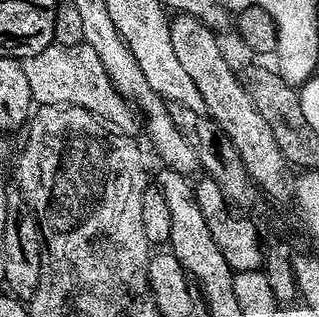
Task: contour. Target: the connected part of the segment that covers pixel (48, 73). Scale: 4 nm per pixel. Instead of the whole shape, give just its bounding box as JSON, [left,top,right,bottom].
[23,42,141,137]

